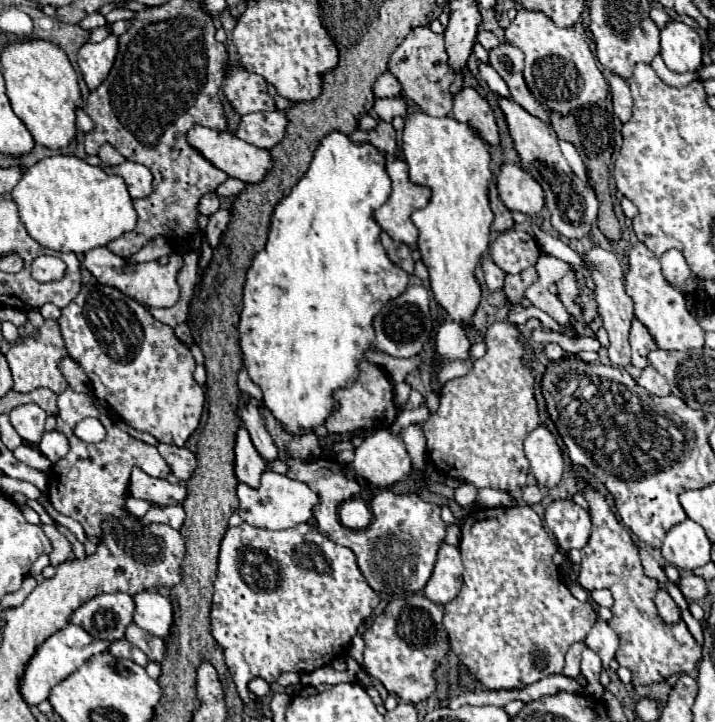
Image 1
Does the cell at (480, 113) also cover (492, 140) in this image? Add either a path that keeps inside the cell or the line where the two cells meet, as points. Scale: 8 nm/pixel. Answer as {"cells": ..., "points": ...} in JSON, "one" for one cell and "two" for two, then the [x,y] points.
{"cells":"one","points":[[485,127]]}

